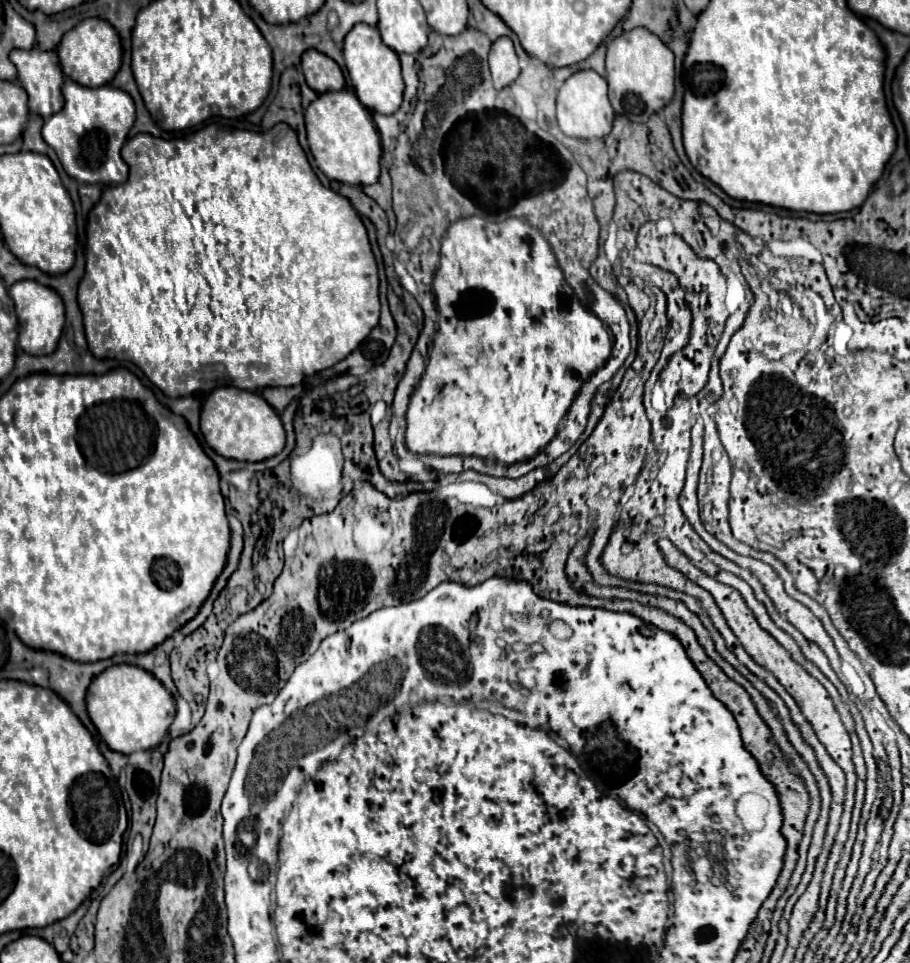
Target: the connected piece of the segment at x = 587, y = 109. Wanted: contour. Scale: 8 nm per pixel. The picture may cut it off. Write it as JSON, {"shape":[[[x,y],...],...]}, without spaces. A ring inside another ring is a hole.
{"shape":[[[590,69],[578,71],[570,79],[566,79],[558,91],[556,109],[558,109],[558,125],[562,133],[568,137],[592,139],[592,137],[604,137],[612,131],[614,109],[608,101],[608,83],[596,71]]]}

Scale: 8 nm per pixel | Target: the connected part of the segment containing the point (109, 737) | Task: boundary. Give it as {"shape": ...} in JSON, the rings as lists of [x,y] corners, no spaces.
{"shape":[[[112,665],[102,671],[88,687],[86,705],[88,715],[106,745],[124,755],[158,747],[174,721],[172,695],[152,673],[136,665]]]}

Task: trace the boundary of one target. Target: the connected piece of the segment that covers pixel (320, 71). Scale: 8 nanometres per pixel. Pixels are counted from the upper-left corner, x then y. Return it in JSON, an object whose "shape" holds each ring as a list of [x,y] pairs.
{"shape":[[[308,49],[302,55],[300,67],[302,67],[302,73],[306,77],[306,83],[316,93],[328,93],[328,91],[344,89],[344,83],[346,83],[344,73],[338,67],[338,63],[334,59],[330,59],[328,55],[324,55],[316,49]]]}

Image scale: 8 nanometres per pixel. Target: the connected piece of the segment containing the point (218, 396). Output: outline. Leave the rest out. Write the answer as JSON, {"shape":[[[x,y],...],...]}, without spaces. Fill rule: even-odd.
{"shape":[[[218,387],[206,397],[200,429],[206,443],[218,455],[236,461],[264,461],[278,455],[286,445],[284,425],[266,399],[258,393],[236,387]]]}

